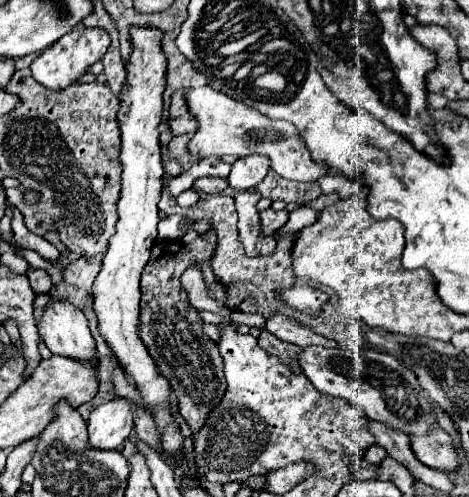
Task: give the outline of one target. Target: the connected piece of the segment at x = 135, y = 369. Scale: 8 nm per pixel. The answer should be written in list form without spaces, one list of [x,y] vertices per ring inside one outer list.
[[[131,28],[133,52],[127,62],[127,90],[121,96],[117,120],[121,124],[121,198],[119,198],[119,220],[117,232],[109,238],[109,250],[103,258],[103,268],[93,284],[95,298],[95,314],[99,320],[99,332],[119,364],[129,372],[133,384],[143,398],[143,404],[153,416],[153,422],[159,430],[163,450],[169,454],[173,466],[187,468],[189,462],[185,458],[185,436],[181,432],[179,422],[173,418],[171,408],[171,386],[159,374],[155,360],[145,350],[145,342],[139,336],[139,274],[143,266],[149,262],[151,246],[157,238],[157,202],[163,190],[163,164],[159,152],[159,132],[157,124],[161,122],[163,110],[163,90],[165,90],[165,66],[167,60],[161,52],[161,30],[155,28]]]

